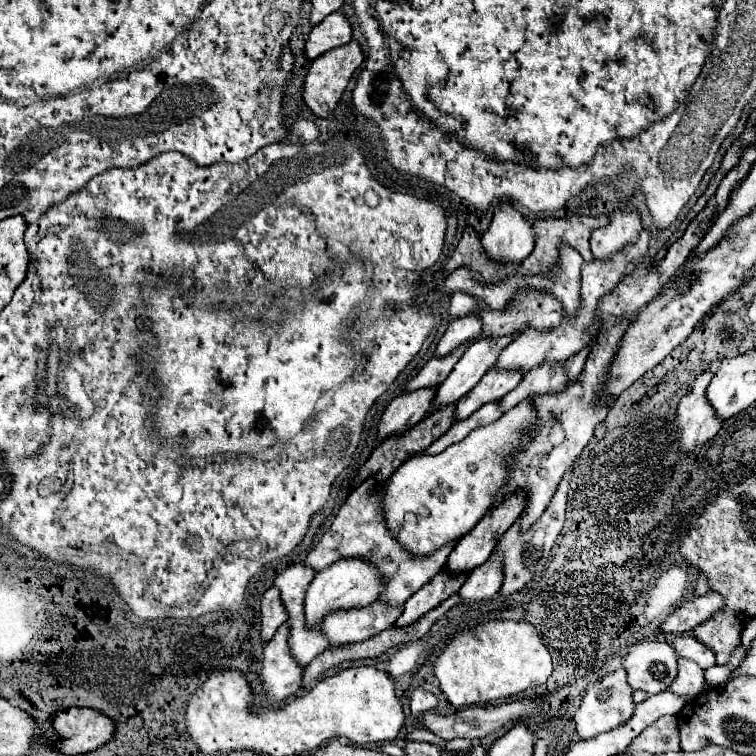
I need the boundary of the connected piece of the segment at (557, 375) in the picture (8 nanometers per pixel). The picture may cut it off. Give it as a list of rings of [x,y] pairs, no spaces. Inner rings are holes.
[[[548,364],[524,374],[522,382],[508,392],[508,396],[504,396],[504,400],[498,402],[502,412],[508,412],[512,408],[516,408],[516,404],[528,400],[528,398],[536,398],[536,396],[544,396],[548,392],[560,392],[560,388],[564,388],[564,368],[562,364],[556,368],[550,368]]]

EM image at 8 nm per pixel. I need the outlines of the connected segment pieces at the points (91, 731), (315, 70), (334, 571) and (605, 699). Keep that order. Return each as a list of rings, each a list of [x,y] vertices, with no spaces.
[[[68,708],[64,712],[58,712],[54,718],[54,728],[58,732],[58,750],[64,754],[86,754],[94,752],[96,748],[108,744],[116,734],[116,722],[102,712],[96,712],[94,708]]]
[[[348,42],[340,48],[334,48],[334,50],[328,50],[328,54],[322,54],[320,58],[312,60],[310,62],[310,68],[308,68],[308,74],[304,78],[304,90],[302,90],[302,98],[306,102],[306,106],[318,116],[318,118],[326,118],[338,104],[342,92],[346,90],[352,74],[360,68],[364,56],[362,56],[362,50],[358,46],[358,42]]]
[[[338,560],[332,564],[332,568],[324,568],[314,576],[314,580],[308,586],[306,600],[304,600],[304,612],[306,612],[306,626],[316,628],[324,622],[324,616],[336,610],[354,610],[354,608],[366,608],[372,604],[382,588],[380,572],[366,564],[364,560]]]
[[[618,668],[612,674],[598,680],[584,694],[584,700],[582,700],[582,704],[580,704],[580,708],[578,708],[576,716],[574,716],[576,734],[578,734],[580,740],[590,740],[590,738],[596,738],[598,734],[610,732],[610,730],[618,728],[620,724],[626,724],[626,720],[632,718],[634,708],[636,708],[636,704],[632,700],[632,688],[626,682],[626,672],[624,672],[624,668]]]

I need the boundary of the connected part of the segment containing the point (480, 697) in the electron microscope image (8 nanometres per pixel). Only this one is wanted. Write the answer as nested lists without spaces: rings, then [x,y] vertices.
[[[492,620],[450,640],[436,660],[434,674],[448,702],[454,708],[462,708],[490,704],[494,700],[516,696],[532,686],[546,684],[552,674],[552,662],[548,648],[542,644],[532,624]]]

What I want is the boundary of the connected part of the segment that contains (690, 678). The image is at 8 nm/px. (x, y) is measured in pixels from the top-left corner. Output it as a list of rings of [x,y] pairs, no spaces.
[[[678,658],[678,676],[670,686],[670,692],[682,698],[696,698],[704,690],[704,670],[688,658]]]

